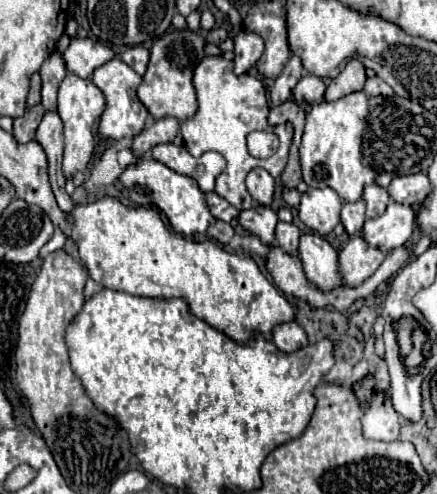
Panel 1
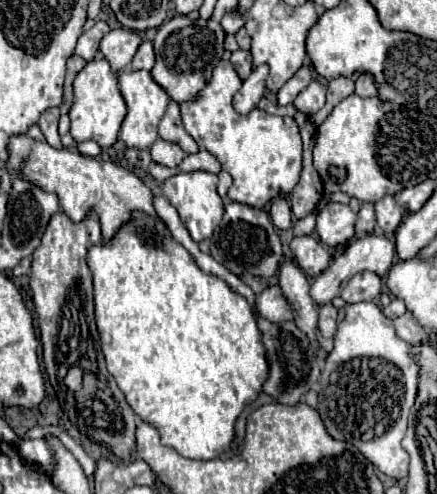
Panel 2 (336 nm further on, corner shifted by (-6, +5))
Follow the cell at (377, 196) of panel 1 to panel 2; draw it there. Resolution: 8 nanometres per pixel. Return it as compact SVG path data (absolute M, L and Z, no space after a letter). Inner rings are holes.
M386 196L386 198L378 200L374 206L376 206L376 220L378 220L378 226L380 226L386 234L394 234L396 228L400 226L400 222L402 222L404 208L398 206L392 196Z

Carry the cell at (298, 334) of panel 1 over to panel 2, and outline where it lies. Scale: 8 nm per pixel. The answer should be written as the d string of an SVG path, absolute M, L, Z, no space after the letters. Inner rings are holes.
M268 286L254 304L254 314L260 318L266 318L270 322L284 322L292 320L292 310L286 298L282 296L280 286Z

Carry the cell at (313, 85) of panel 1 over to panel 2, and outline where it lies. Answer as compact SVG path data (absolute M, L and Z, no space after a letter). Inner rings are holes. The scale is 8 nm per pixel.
M312 80L310 86L302 94L298 94L298 98L294 100L294 106L302 114L312 116L324 106L324 100L326 100L326 86L318 80Z

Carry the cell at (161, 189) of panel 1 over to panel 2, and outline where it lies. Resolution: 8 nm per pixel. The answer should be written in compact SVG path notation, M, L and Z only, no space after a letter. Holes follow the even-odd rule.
M188 172L188 174L176 174L172 178L168 178L162 184L162 192L164 196L170 200L170 204L178 210L182 224L186 226L188 234L192 236L194 242L212 238L214 228L218 226L218 222L222 220L224 214L224 206L222 206L222 198L216 192L218 186L218 176L208 174L208 172Z

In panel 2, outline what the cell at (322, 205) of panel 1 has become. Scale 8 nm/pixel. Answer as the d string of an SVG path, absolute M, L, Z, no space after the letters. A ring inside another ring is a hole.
M330 202L318 212L316 232L326 246L338 246L354 236L356 214L346 204Z

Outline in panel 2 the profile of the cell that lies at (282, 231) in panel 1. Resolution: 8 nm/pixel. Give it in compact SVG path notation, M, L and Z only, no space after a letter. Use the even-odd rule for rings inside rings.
M298 236L292 240L290 244L300 270L306 276L318 276L322 270L326 270L326 266L330 264L330 254L328 250L312 236Z

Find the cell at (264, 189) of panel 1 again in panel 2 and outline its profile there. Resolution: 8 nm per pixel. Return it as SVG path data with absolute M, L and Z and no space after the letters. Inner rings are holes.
M278 196L272 200L272 206L270 206L270 216L274 220L274 224L280 228L280 230L288 230L292 226L292 210L286 202L284 196Z

